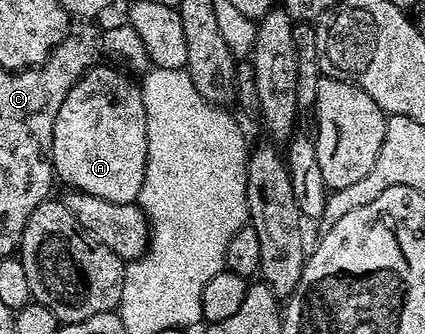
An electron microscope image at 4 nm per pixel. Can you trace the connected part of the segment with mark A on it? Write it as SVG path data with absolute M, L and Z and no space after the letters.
M93 66L66 94L62 110L54 122L52 167L55 175L69 189L106 198L106 202L135 204L139 201L148 161L148 135L146 134L146 106L142 102L137 81L129 78L115 66Z

